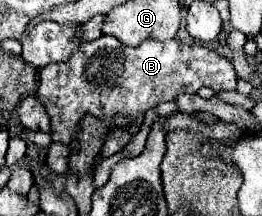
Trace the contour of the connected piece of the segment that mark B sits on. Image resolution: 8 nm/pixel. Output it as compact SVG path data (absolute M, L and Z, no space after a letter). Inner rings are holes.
M102 35L96 41L84 41L72 51L64 63L52 63L40 69L38 99L50 107L52 117L52 141L70 145L78 125L86 113L94 117L130 115L132 121L148 109L176 99L176 95L188 91L196 93L200 87L212 87L216 93L236 89L236 71L230 59L218 55L200 43L188 43L178 39L154 41L148 39L138 47L122 45L116 37ZM92 65L100 65L94 79L88 79L86 71Z

